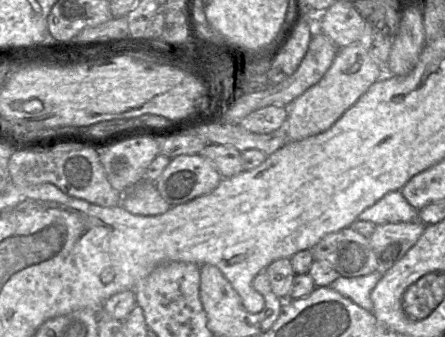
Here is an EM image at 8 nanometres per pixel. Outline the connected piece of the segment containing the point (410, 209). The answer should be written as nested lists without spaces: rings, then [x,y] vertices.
[[[392,191],[365,209],[357,219],[370,221],[376,225],[415,222],[419,220],[418,213],[419,211],[408,203],[401,191]]]

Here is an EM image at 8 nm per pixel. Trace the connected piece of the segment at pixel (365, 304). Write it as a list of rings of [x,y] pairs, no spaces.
[[[377,270],[366,276],[353,278],[340,276],[329,287],[349,298],[363,309],[372,312],[371,292],[382,278],[383,273]]]

